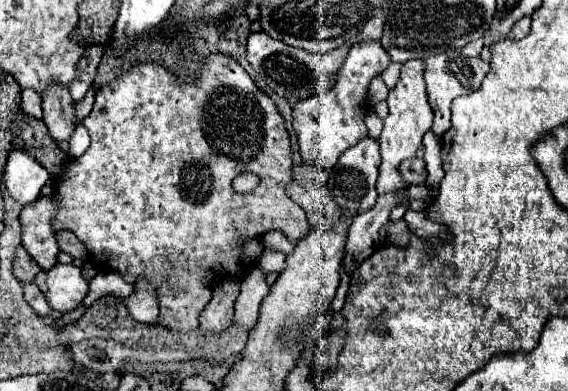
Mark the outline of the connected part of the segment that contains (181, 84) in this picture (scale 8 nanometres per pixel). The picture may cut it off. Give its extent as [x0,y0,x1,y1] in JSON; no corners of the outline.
[50,53,310,331]

